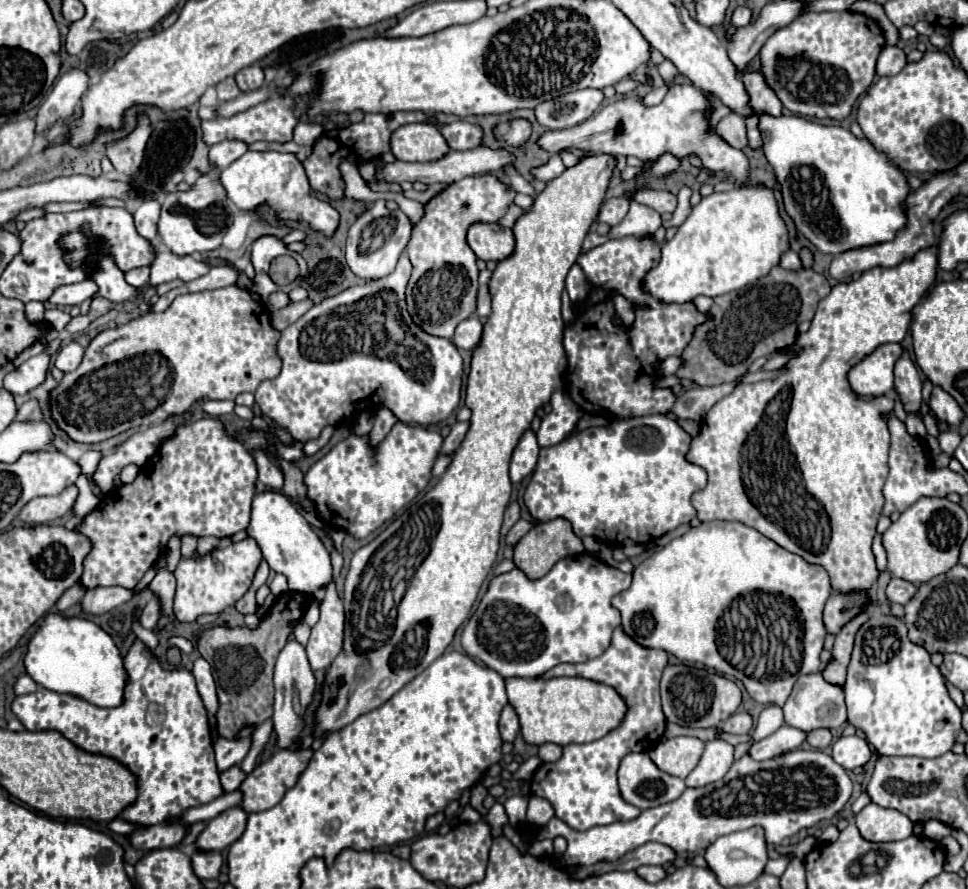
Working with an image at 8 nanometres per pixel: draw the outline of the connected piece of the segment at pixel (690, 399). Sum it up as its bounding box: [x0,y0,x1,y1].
[672,383,736,421]

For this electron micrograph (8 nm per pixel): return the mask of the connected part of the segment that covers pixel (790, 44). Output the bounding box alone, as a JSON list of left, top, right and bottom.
[760,11,884,121]

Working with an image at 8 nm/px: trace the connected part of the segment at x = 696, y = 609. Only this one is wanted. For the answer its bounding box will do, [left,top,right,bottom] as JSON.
[612,521,832,705]

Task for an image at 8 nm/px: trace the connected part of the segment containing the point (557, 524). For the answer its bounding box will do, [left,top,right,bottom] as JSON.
[514,517,584,579]

